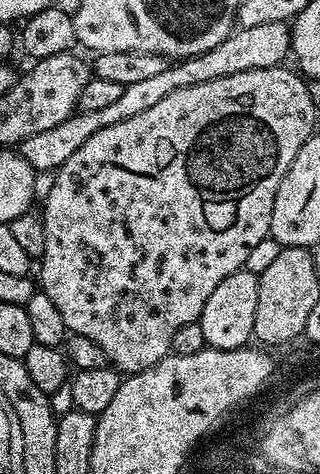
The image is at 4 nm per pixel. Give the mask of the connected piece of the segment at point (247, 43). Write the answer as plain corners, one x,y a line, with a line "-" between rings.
272,23
271,25
254,25
251,29
237,27
226,39
219,41
215,49
207,49
207,53
192,55
186,59
170,62
163,73
158,73
147,80
138,81
132,85
121,88
119,97
113,104
104,109
94,111
78,110
67,117
67,121
59,121
59,125
46,129
44,133
35,133
35,137
27,137
19,145
19,154
33,166
38,173
56,172
58,167
63,166
67,157
87,141
99,129
107,129
107,125
119,125
119,121
127,121
127,117
136,117
138,113
144,113
175,93
175,89
191,89
191,85
203,85
206,81
215,81
219,77
231,77
235,73
247,73
251,69
267,69
286,62
291,51
291,31
286,24

